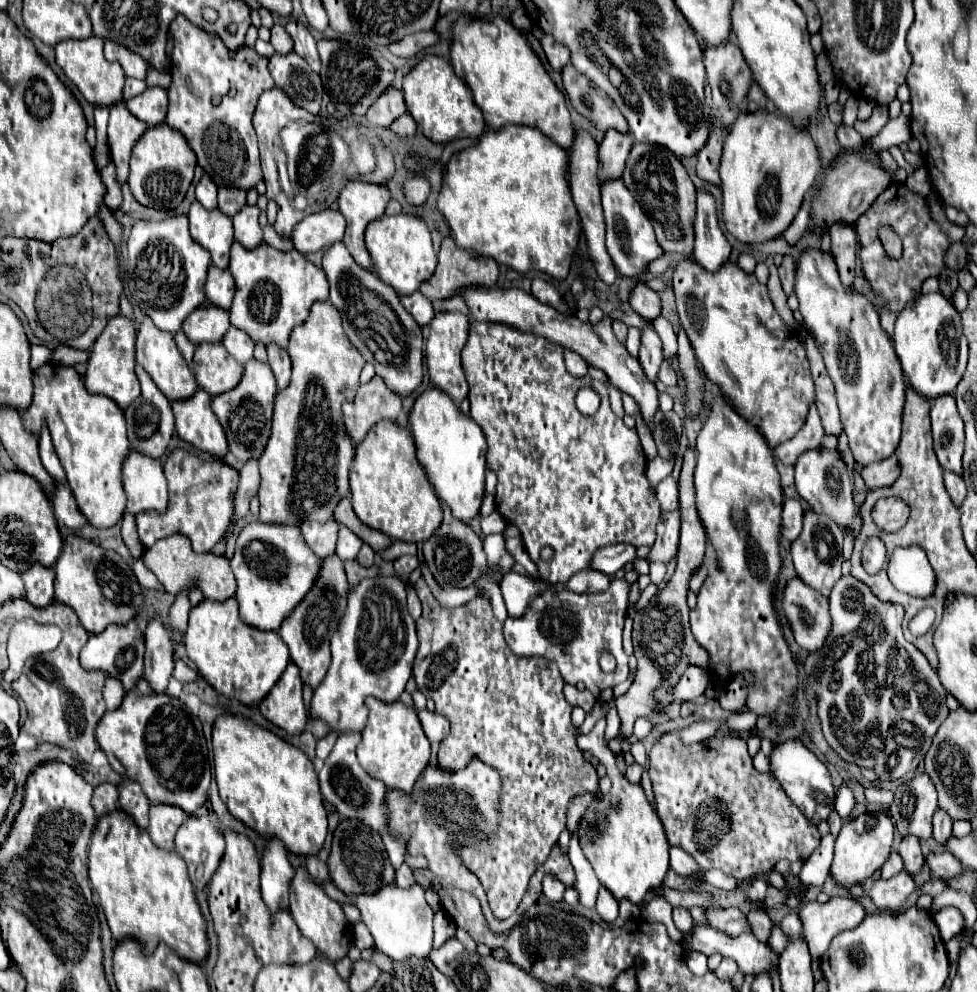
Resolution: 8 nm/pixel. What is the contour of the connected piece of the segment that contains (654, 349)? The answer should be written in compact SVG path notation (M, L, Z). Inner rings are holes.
M645 328L641 332L641 350L639 350L639 364L645 372L645 376L657 384L657 374L659 368L663 364L665 356L663 356L663 344L657 336L657 332L653 328Z

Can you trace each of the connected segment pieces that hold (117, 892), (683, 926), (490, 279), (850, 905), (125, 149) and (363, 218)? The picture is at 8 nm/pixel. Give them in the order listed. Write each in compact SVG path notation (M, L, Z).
M115 810L97 820L89 846L89 880L101 898L115 940L129 936L145 942L147 948L165 942L189 962L199 964L205 960L209 952L205 920L187 876L187 866L175 852L157 848L127 812Z
M677 906L677 908L673 908L673 922L675 922L675 926L679 928L679 930L683 930L683 932L687 932L689 928L691 928L691 914L689 914L689 910L687 908L683 908L683 906Z
M449 236L449 238L443 238L443 242L441 242L439 266L437 266L435 274L427 282L423 282L419 290L421 290L423 296L427 296L431 302L435 302L435 300L443 300L443 298L453 296L457 290L461 290L465 286L493 288L497 284L497 278L499 278L499 266L497 266L495 260L481 256L477 252L467 252L467 250L457 248L455 240Z
M831 898L827 904L809 902L801 904L799 916L805 926L805 938L813 960L819 960L831 940L857 924L867 916L863 904L853 898Z
M125 102L115 104L115 108L109 108L109 150L111 150L111 160L117 166L117 178L121 184L129 176L131 148L143 136L145 130L147 124L135 120L135 116L127 112Z
M349 182L337 198L339 212L347 220L343 242L351 252L351 256L355 258L355 262L367 270L373 270L373 264L367 254L363 234L369 222L383 216L389 200L391 192L387 184L365 184L365 182Z

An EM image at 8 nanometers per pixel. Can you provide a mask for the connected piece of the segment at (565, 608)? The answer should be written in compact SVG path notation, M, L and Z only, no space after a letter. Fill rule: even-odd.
M611 578L609 588L599 594L549 590L531 604L523 618L507 618L503 624L505 640L517 656L539 656L551 660L557 664L567 684L577 686L581 682L599 702L611 702L613 688L629 676L629 664L623 652L623 624L629 610L629 590L631 586L617 578ZM605 652L613 654L617 660L617 668L611 674L603 672L599 664Z

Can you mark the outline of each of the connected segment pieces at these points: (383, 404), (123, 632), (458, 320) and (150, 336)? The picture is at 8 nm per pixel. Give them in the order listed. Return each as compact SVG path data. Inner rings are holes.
M373 376L367 384L357 388L351 402L343 404L343 418L353 442L359 444L377 422L395 422L401 410L401 396L395 396L395 392L391 392L391 388L387 388L379 376Z
M131 620L125 626L109 624L101 634L89 636L89 642L81 650L81 664L87 670L109 672L111 676L123 682L125 690L131 690L143 674L143 652L145 652L145 638L143 638L143 632L137 628L135 620Z
M437 312L429 328L431 332L427 338L427 348L425 348L429 378L437 388L447 392L453 398L453 402L459 406L469 394L469 384L467 384L463 364L461 364L461 350L465 348L465 342L467 342L469 318L463 312Z
M145 316L145 320L141 322L141 326L137 330L137 364L141 364L153 376L153 382L167 396L169 402L189 398L197 390L195 376L189 370L185 358L181 356L181 352L175 344L175 338L171 336L171 332L159 330L149 316Z

